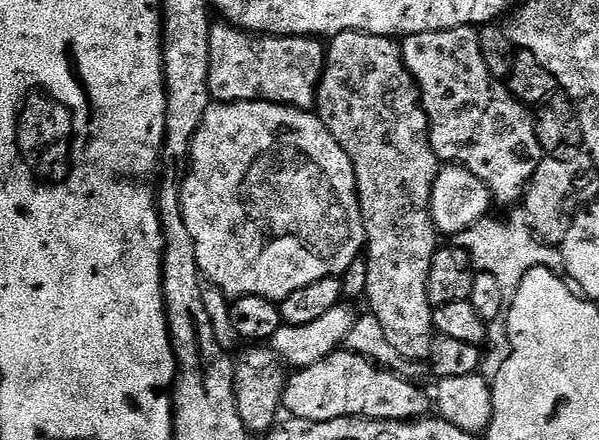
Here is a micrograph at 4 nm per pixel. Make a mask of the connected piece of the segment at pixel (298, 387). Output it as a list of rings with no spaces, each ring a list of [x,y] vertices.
[[[338,352],[319,360],[319,364],[311,364],[307,368],[297,370],[288,375],[285,384],[285,397],[283,406],[292,417],[303,420],[335,420],[336,418],[386,418],[387,420],[399,420],[408,422],[416,420],[430,409],[431,402],[425,399],[425,394],[420,390],[416,381],[403,378],[399,374],[386,370],[372,362],[368,358],[348,352]]]

